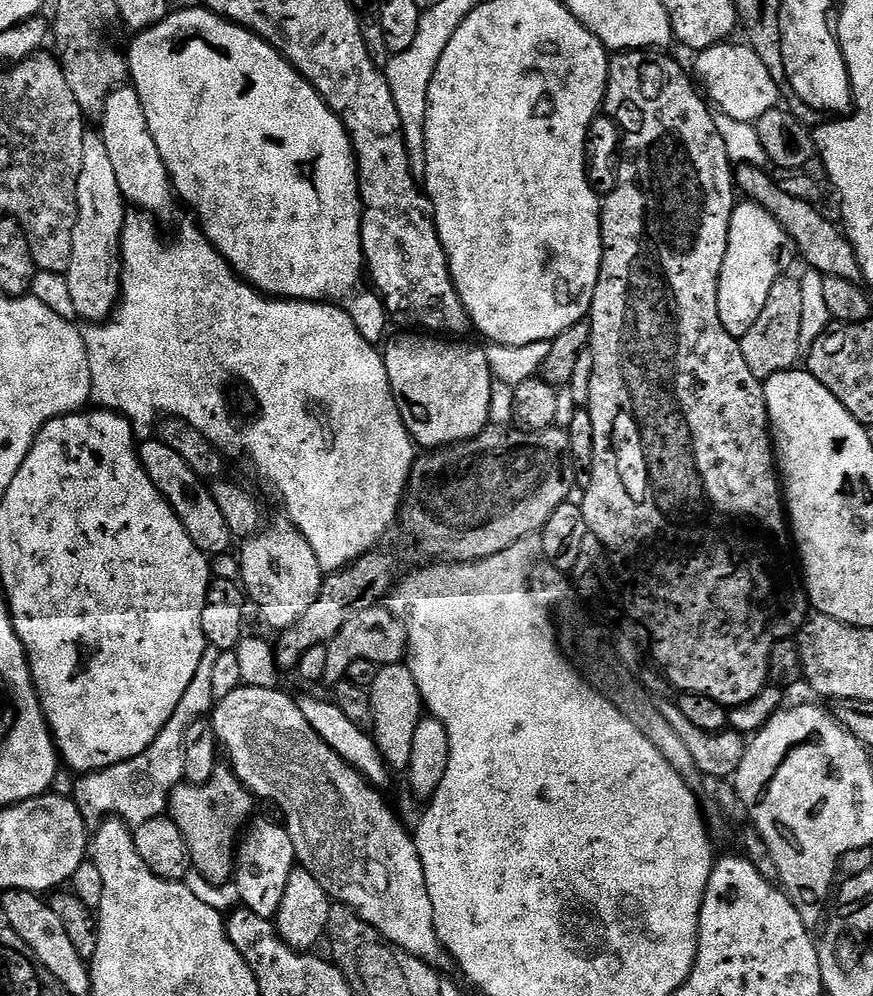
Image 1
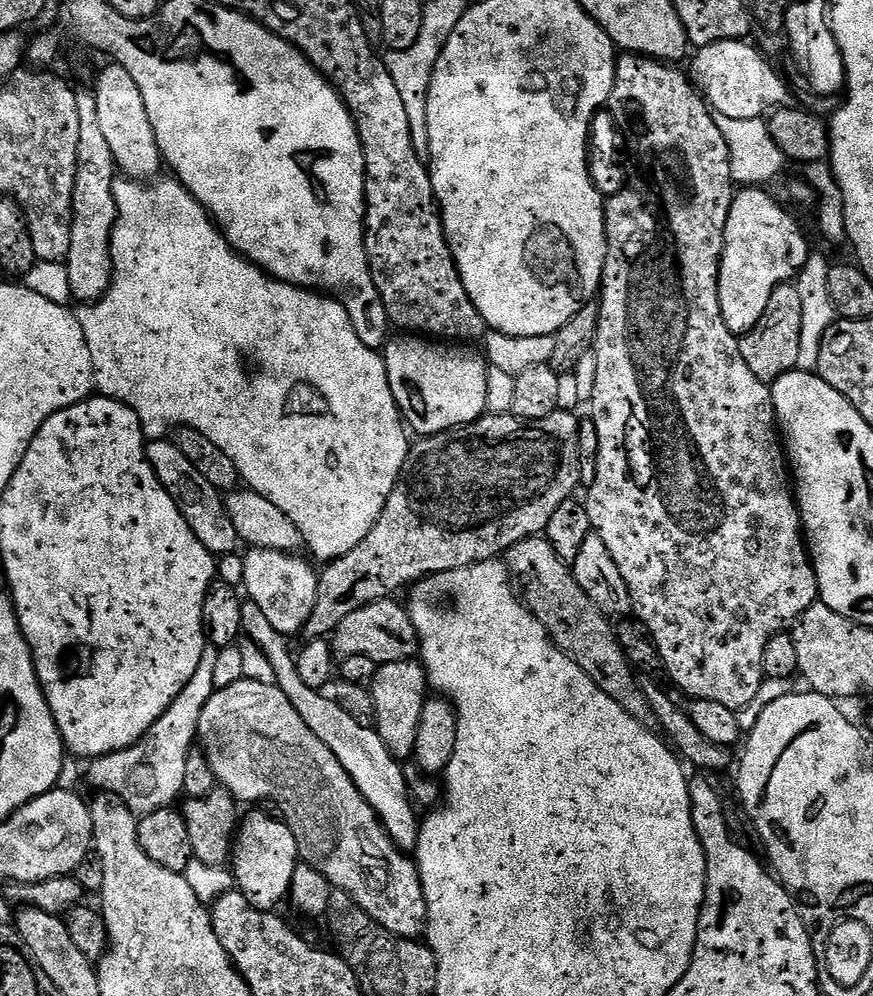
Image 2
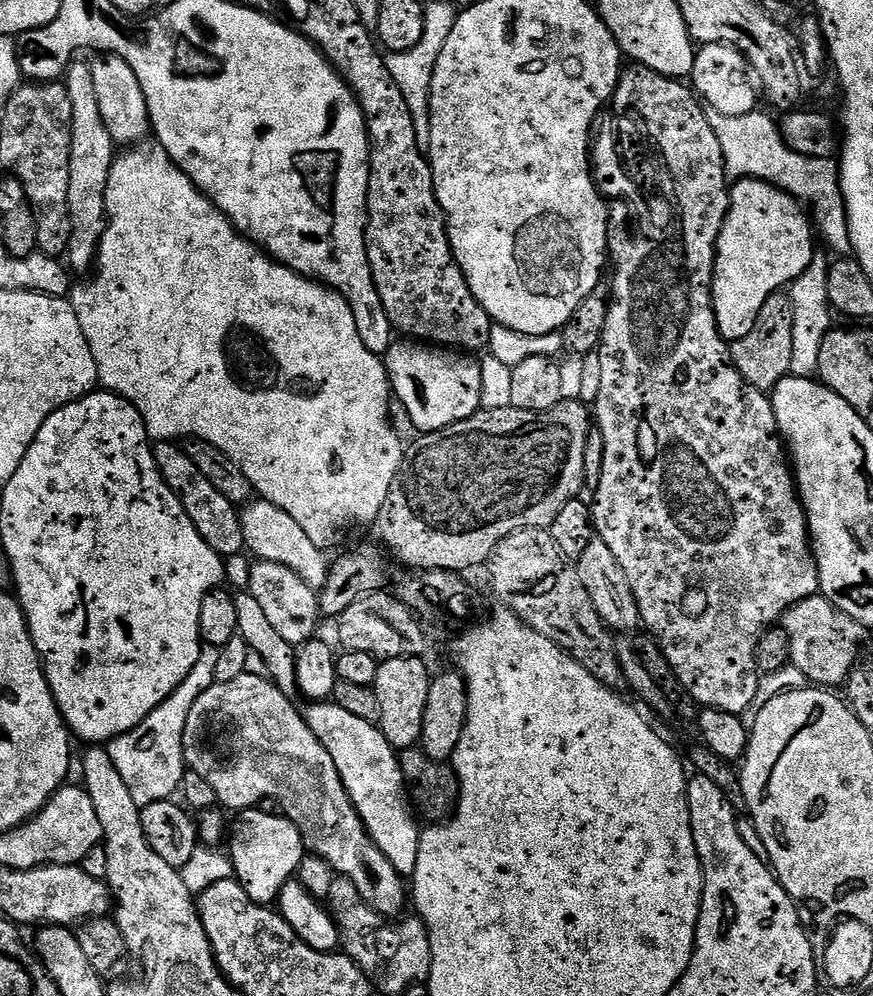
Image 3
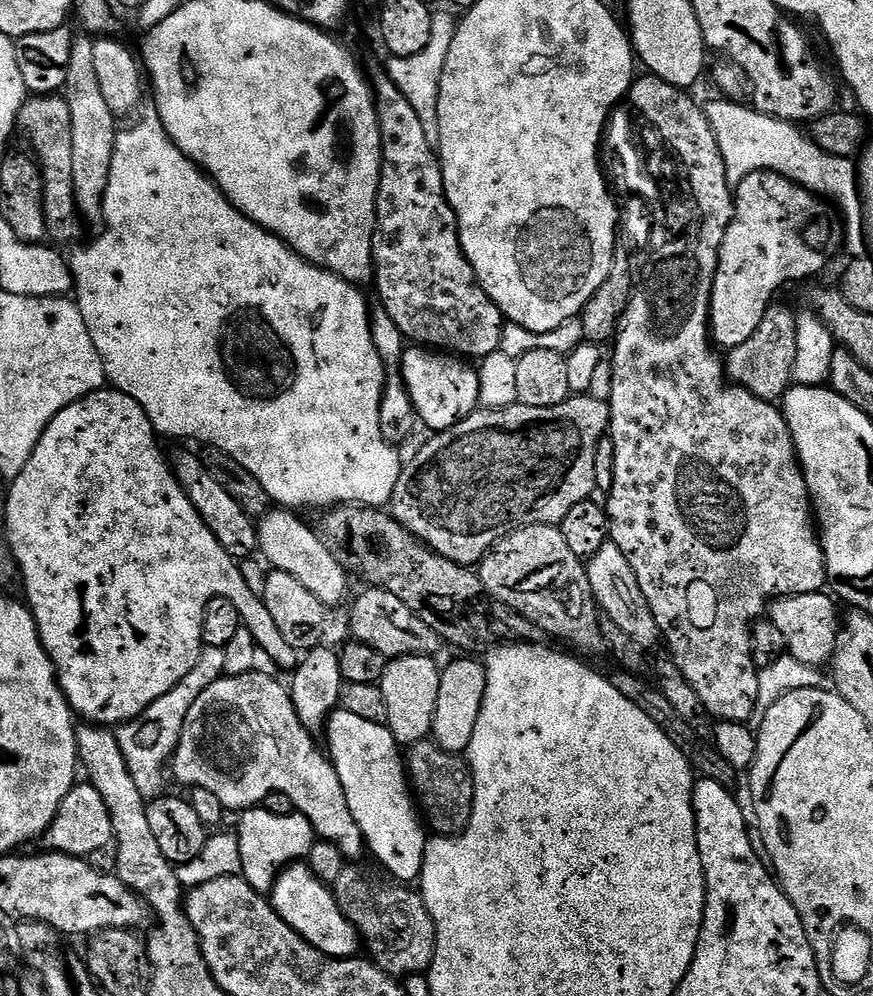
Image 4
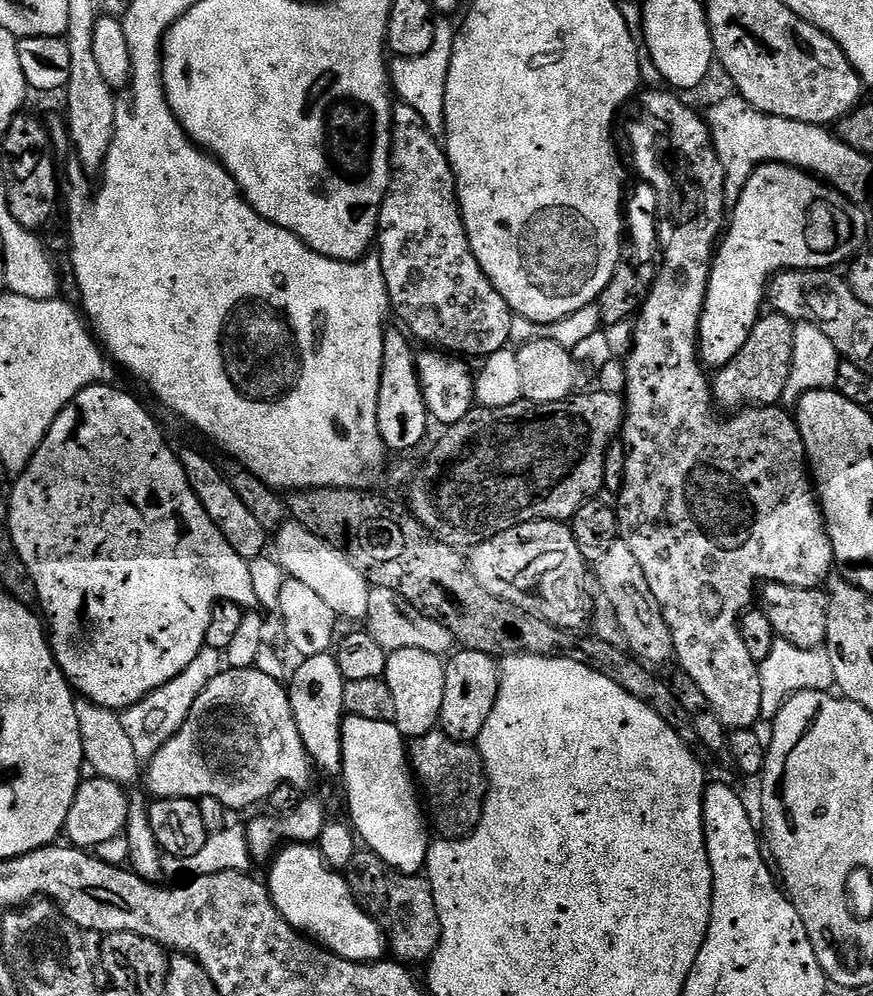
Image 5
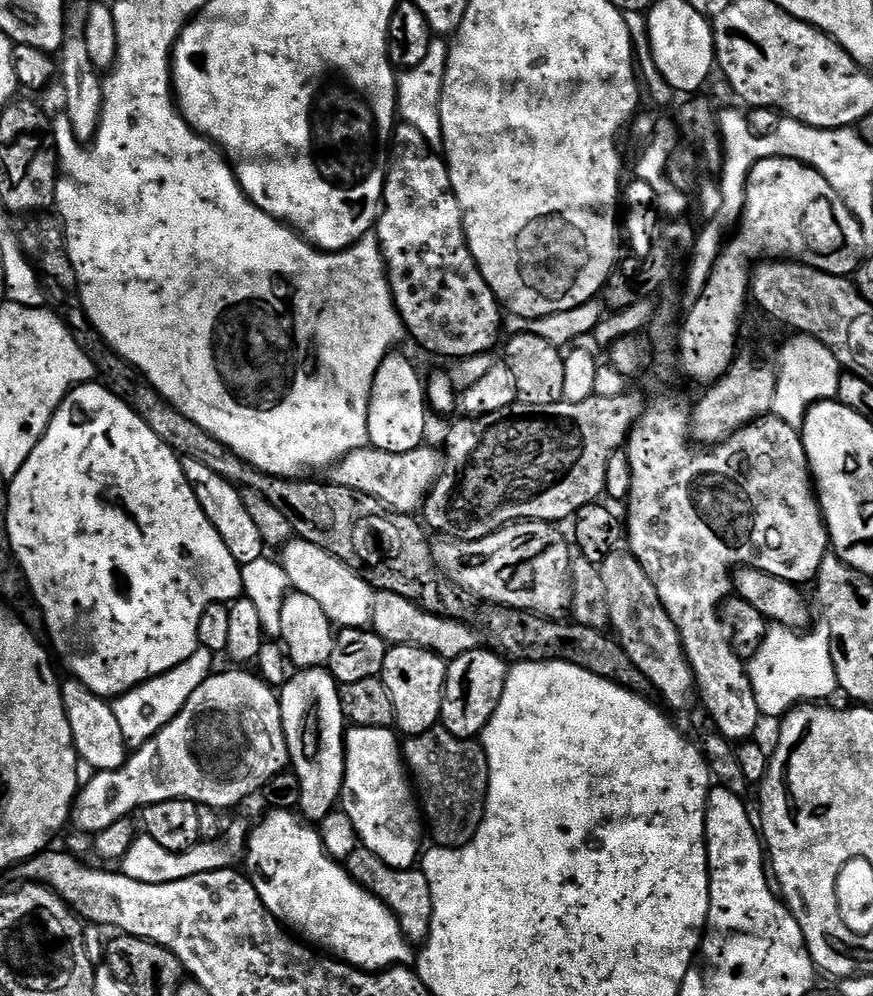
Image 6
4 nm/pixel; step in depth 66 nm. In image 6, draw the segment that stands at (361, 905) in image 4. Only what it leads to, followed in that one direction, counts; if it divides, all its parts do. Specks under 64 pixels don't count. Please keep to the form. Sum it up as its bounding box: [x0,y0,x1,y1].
[346,847,432,942]

